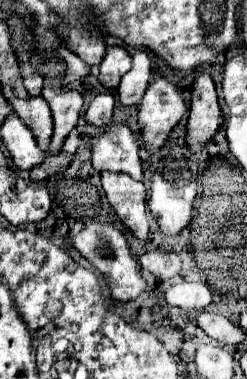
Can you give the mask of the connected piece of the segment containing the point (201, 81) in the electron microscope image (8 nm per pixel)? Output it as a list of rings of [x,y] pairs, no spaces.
[[[202,71],[192,83],[192,101],[188,115],[188,147],[196,153],[204,143],[212,139],[212,135],[222,125],[222,113],[218,107],[216,87],[212,75]]]

